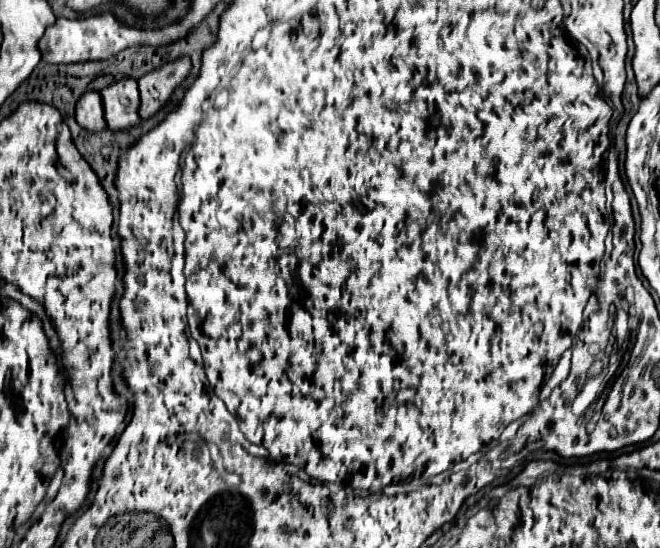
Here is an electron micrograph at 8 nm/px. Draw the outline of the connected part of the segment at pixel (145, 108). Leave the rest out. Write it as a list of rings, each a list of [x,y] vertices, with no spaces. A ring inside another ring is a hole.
[[[181,56],[177,60],[167,62],[165,66],[155,68],[147,76],[143,76],[139,82],[139,96],[141,96],[141,118],[151,118],[173,94],[173,90],[185,80],[185,76],[191,70],[189,56]]]

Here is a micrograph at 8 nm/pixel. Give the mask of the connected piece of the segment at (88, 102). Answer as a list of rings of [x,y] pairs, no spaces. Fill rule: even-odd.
[[[85,92],[85,96],[79,98],[75,118],[85,130],[91,130],[91,132],[101,132],[101,128],[107,128],[99,92]]]

